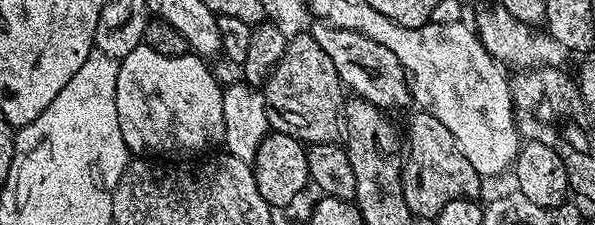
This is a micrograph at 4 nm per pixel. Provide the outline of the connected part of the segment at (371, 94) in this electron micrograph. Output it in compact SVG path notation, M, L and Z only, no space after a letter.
M316 21L311 24L310 34L328 53L332 65L336 65L336 73L342 78L343 84L350 87L355 96L366 99L372 105L383 109L390 107L402 107L411 102L411 85L404 65L400 63L395 53L392 53L387 46L372 41L370 37L362 35L352 29L336 28L331 23Z

